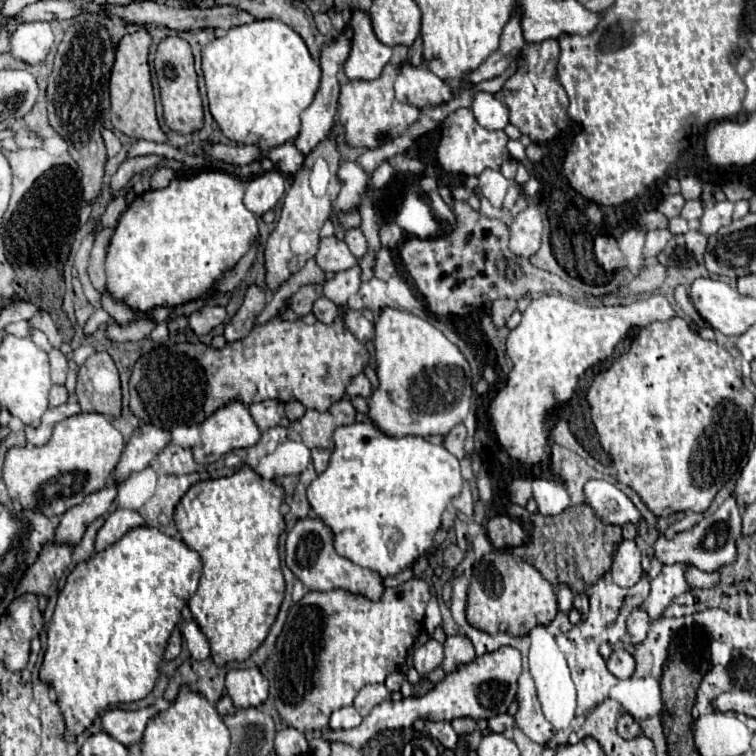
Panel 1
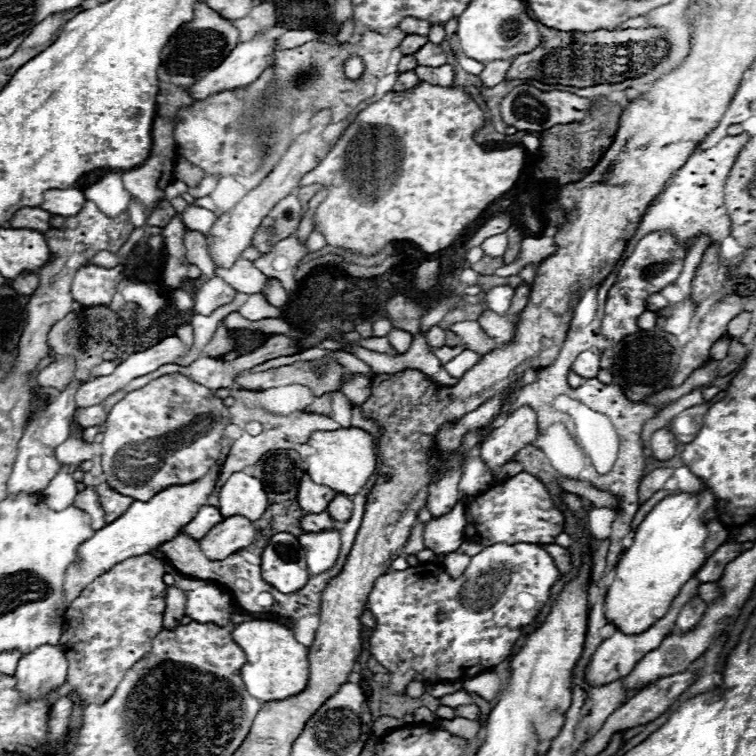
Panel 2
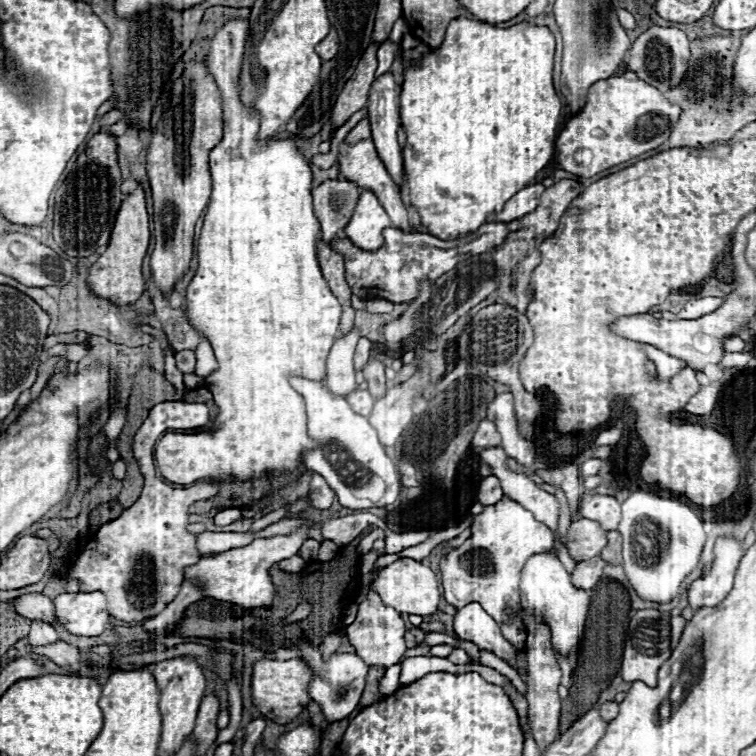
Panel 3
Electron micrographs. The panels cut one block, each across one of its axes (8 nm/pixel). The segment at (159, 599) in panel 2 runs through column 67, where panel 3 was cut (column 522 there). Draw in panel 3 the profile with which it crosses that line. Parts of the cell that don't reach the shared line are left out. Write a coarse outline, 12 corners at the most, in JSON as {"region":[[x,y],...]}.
{"region":[[524,610],[502,634],[526,656],[538,752],[558,738],[560,666],[548,626]]}

